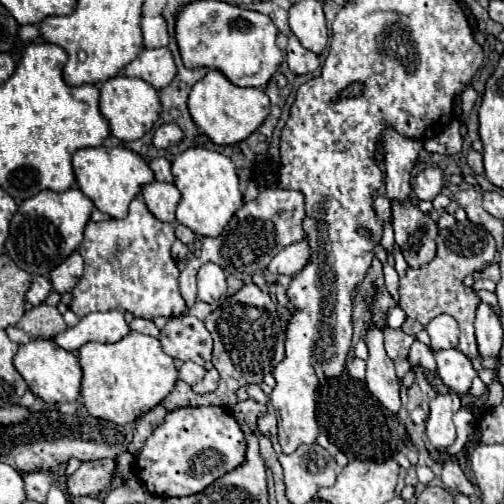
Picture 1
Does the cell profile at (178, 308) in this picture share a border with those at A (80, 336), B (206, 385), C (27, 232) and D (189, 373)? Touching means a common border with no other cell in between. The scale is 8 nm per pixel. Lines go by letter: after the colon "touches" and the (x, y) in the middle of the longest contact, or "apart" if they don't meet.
A: touches (102, 311)
B: apart
C: touches (83, 235)
D: apart

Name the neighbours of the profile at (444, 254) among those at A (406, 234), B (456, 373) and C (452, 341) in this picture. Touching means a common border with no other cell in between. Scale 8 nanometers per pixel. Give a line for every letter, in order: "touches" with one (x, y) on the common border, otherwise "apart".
A: touches (434, 256)
B: touches (462, 352)
C: touches (454, 319)

